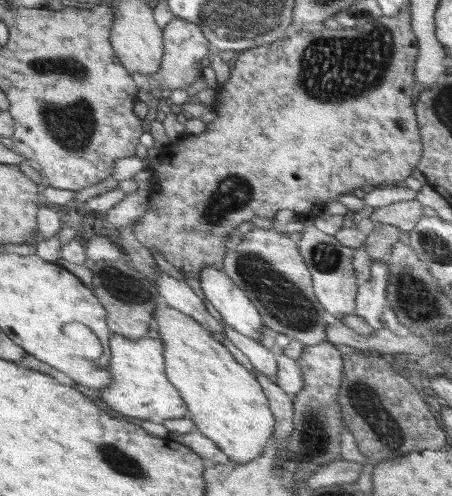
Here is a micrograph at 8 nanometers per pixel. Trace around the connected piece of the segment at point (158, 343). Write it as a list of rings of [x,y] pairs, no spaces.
[[[122,335],[110,338],[113,361],[110,362],[110,375],[114,384],[98,393],[98,400],[106,408],[120,412],[124,417],[150,420],[152,416],[164,419],[182,418],[188,415],[186,405],[178,390],[174,389],[165,374],[164,343],[160,338],[142,337],[130,339]]]

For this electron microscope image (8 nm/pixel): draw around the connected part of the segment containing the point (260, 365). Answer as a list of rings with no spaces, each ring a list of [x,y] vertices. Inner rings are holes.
[[[228,323],[223,324],[223,332],[227,339],[250,359],[250,363],[258,372],[262,372],[270,382],[276,384],[278,374],[277,358],[261,343],[248,335],[242,334]]]

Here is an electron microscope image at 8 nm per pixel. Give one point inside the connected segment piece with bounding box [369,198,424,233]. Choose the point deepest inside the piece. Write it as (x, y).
(403, 215)

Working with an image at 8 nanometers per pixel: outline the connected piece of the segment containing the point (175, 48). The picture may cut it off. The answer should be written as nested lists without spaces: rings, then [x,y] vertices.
[[[173,18],[164,26],[165,31],[165,56],[161,62],[161,68],[151,74],[152,80],[160,86],[158,93],[167,93],[170,90],[185,90],[196,81],[202,70],[202,58],[208,52],[208,40],[202,36],[201,28],[184,19]]]

